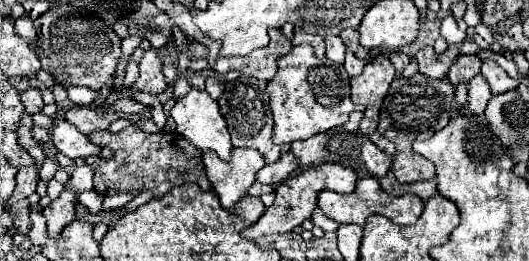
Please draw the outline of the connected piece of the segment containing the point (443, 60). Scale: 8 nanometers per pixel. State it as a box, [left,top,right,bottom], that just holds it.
[413,45,459,79]

